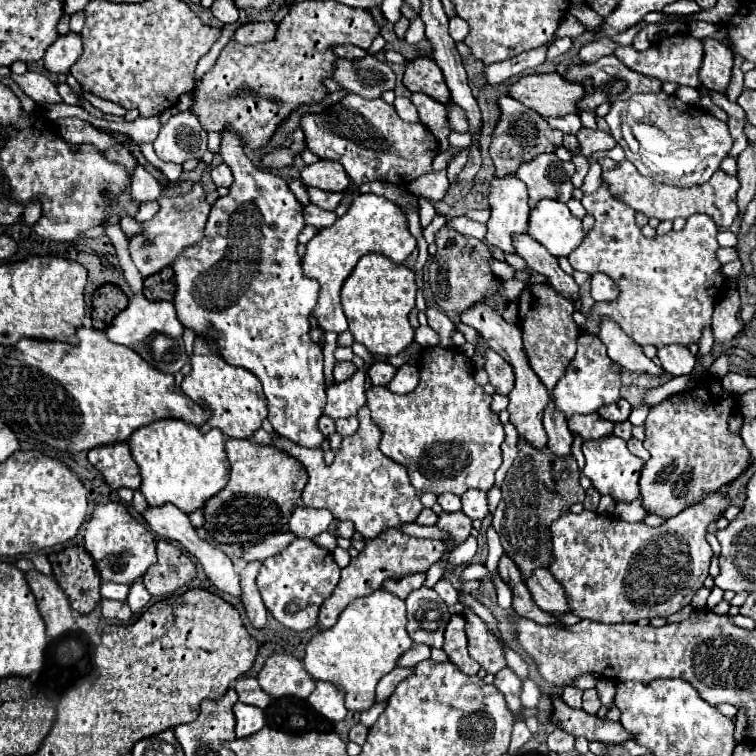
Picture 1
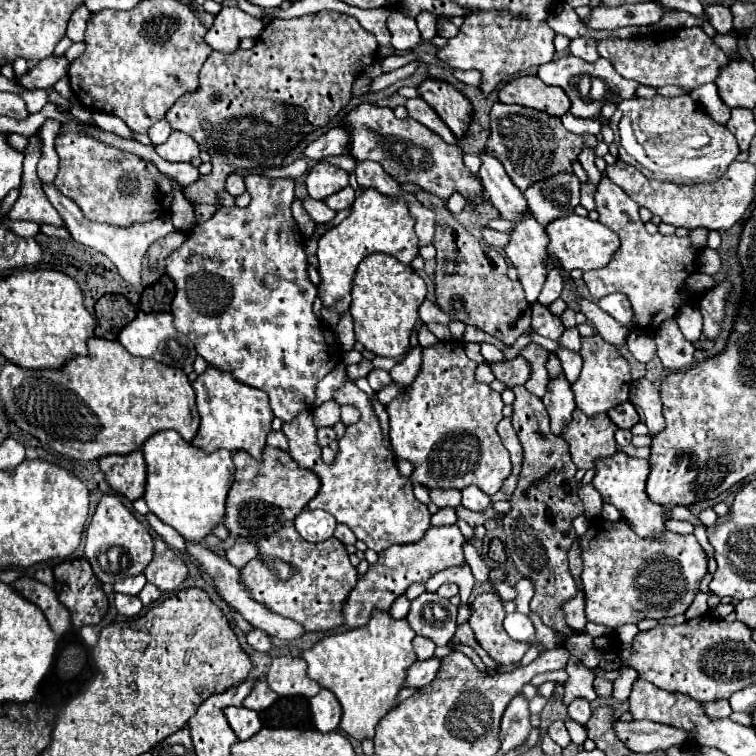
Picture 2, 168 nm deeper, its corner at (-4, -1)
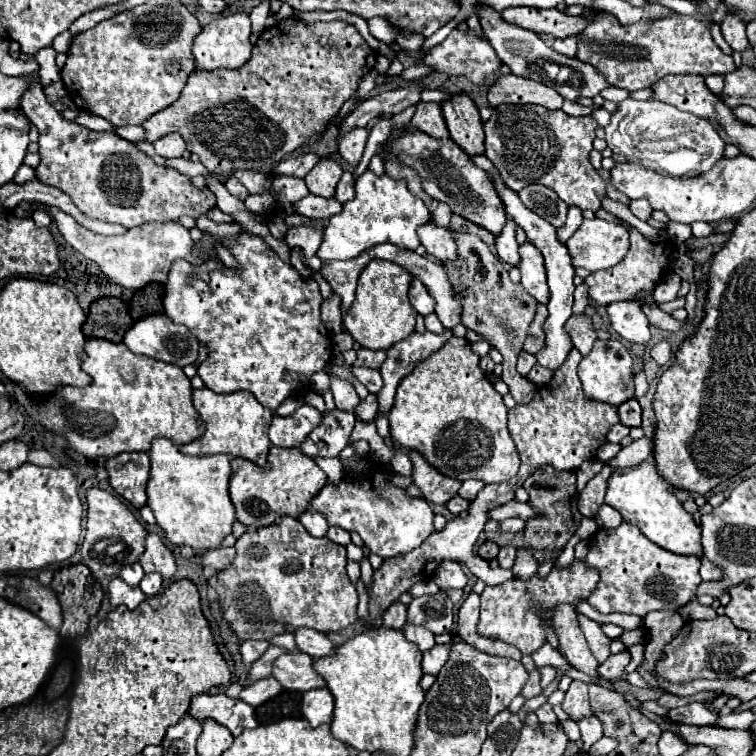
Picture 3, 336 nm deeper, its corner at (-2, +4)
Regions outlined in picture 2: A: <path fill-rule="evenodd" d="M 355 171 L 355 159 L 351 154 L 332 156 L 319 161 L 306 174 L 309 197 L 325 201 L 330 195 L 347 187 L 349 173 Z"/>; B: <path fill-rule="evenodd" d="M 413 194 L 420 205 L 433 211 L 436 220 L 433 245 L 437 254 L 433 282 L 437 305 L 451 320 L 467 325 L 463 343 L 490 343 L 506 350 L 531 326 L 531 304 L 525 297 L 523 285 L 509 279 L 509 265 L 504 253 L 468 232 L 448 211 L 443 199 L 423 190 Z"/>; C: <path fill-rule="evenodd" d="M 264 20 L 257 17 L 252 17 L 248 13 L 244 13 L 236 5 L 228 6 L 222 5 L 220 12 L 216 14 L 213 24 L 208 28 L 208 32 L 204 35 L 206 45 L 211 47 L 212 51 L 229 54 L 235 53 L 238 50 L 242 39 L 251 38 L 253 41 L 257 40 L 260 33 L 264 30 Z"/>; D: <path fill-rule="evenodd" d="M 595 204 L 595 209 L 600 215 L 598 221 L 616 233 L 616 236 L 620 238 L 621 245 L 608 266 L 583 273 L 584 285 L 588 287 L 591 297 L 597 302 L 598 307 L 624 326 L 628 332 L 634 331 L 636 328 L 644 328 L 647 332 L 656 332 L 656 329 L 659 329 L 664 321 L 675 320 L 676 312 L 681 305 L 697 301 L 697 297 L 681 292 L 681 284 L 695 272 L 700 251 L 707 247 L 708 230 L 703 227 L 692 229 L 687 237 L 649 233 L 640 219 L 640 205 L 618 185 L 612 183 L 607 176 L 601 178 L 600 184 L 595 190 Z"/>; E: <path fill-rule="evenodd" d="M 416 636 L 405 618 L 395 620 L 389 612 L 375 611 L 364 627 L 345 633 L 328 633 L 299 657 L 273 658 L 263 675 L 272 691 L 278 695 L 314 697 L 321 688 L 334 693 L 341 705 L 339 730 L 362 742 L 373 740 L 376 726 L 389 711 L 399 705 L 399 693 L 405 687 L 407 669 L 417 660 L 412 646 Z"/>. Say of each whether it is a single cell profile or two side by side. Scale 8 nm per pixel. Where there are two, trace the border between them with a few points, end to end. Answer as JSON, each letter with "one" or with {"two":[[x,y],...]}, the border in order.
{"A":{"two":[[323,159],[325,162],[340,166],[348,173]]},"B":{"two":[[467,325],[476,326],[487,332],[507,347]]},"C":"one","D":{"two":[[596,301],[602,295],[611,292],[621,292],[630,303],[634,324],[637,327]]},"E":{"two":[[300,658],[306,664],[306,673],[321,687]]}}

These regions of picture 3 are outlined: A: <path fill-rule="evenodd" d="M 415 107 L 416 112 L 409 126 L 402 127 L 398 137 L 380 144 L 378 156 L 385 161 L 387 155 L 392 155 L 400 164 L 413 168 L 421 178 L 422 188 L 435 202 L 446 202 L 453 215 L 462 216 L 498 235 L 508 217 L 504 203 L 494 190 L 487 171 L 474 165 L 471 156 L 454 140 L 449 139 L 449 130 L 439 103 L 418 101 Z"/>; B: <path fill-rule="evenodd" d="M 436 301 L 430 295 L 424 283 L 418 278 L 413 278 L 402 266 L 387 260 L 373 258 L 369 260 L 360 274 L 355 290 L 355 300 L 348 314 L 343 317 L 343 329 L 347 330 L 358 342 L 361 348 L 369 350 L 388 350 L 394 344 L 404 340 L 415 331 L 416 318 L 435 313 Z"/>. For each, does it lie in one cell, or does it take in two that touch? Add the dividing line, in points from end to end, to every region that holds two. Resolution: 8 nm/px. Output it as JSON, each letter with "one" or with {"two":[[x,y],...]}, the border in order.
{"A":{"two":[[408,126],[413,126],[435,138],[448,139]]},"B":{"two":[[413,278],[408,290],[408,299],[409,304],[419,314]]}}

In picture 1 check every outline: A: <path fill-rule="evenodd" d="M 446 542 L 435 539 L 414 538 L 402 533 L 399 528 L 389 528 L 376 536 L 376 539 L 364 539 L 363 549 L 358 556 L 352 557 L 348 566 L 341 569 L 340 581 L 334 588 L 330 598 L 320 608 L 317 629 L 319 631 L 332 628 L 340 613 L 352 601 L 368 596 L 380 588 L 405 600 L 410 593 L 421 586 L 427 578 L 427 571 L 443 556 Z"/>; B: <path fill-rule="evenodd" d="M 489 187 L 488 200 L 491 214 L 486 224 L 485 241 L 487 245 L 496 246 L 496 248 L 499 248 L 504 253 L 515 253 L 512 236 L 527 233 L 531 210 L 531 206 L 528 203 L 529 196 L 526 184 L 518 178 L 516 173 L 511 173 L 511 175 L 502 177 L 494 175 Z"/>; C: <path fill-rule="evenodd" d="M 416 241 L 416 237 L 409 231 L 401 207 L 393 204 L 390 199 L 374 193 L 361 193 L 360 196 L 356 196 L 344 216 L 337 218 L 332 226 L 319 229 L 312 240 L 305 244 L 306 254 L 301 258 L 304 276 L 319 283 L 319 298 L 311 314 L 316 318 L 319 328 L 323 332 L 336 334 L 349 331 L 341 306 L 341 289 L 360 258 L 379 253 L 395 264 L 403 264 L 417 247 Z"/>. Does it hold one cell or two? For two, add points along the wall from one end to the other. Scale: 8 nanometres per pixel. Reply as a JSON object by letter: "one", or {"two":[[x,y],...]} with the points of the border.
{"A":{"two":[[426,572],[414,571],[396,578],[388,577],[382,583],[383,586]]},"B":"one","C":"one"}

